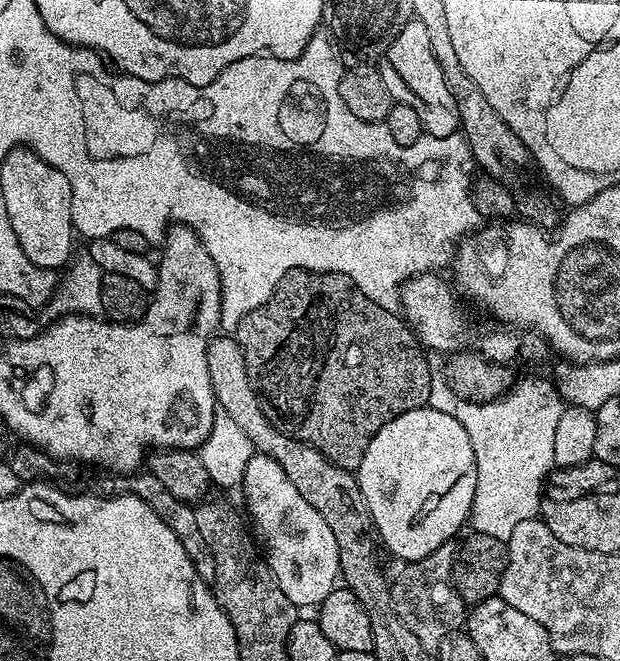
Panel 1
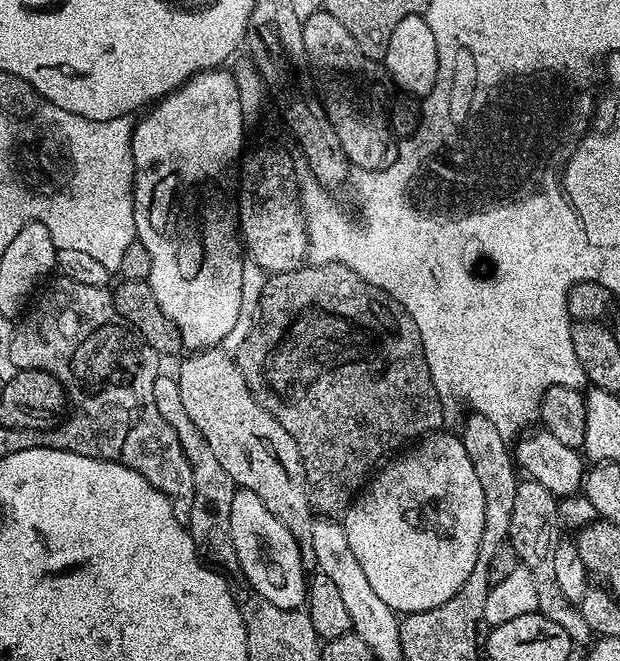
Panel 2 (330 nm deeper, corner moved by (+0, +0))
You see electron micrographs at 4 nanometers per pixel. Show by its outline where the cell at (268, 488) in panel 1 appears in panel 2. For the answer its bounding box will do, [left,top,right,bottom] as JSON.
[230,487,308,608]

